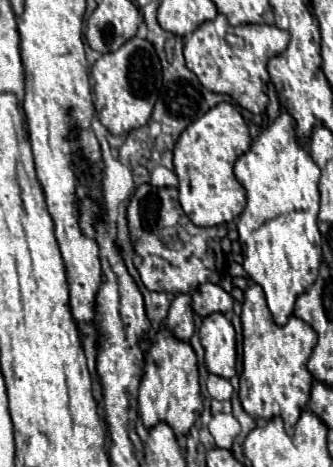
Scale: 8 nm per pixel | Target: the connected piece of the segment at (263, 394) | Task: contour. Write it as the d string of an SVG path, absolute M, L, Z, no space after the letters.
M251 285L245 289L245 303L241 311L243 323L243 373L239 377L239 399L243 409L253 419L273 419L281 417L285 431L293 435L293 427L299 415L305 411L311 395L313 377L307 371L309 355L317 343L317 333L305 325L301 319L291 317L287 325L275 325L263 289Z

